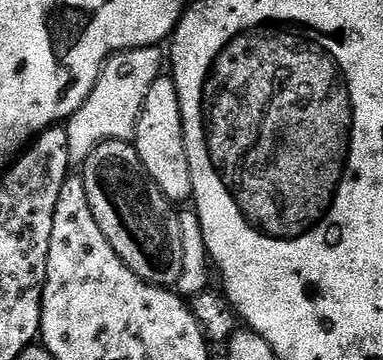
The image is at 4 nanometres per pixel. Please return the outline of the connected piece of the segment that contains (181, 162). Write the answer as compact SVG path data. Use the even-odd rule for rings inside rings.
M159 77L149 89L148 95L144 97L142 113L138 119L132 144L138 151L144 169L166 199L174 205L179 205L193 196L192 173L188 165L180 113L180 97L176 93L173 78Z

